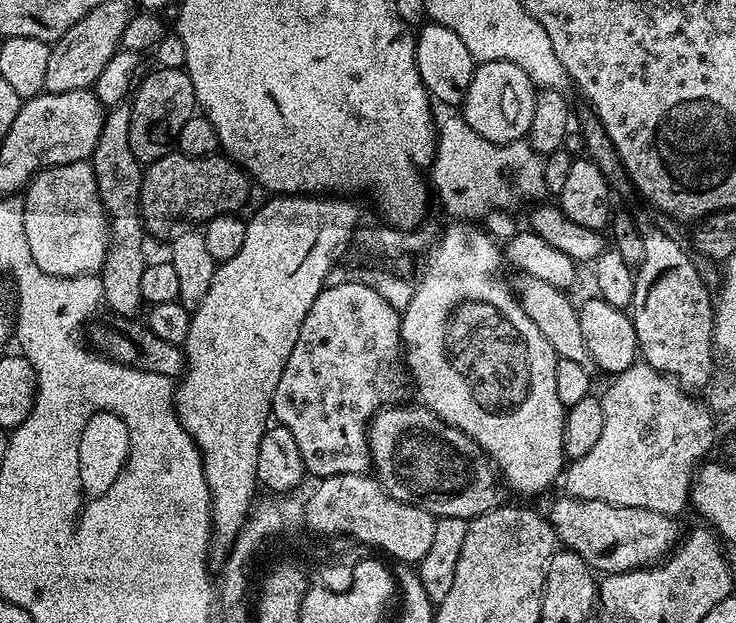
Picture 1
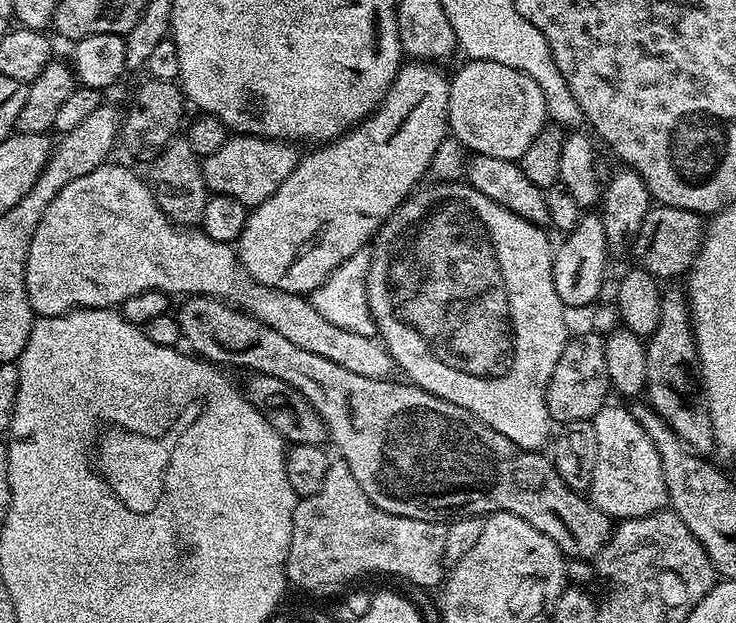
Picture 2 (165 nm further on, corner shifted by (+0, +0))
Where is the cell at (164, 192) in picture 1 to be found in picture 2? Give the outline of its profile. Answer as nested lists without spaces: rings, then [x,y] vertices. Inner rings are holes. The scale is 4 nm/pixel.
[[[232,134],[226,142],[222,142],[221,148],[214,150],[214,154],[201,159],[202,178],[209,193],[238,198],[238,202],[251,210],[266,202],[266,198],[270,198],[270,194],[274,194],[278,186],[282,186],[282,182],[286,182],[286,178],[290,178],[290,174],[296,169],[301,153],[292,148],[295,147],[283,140]]]

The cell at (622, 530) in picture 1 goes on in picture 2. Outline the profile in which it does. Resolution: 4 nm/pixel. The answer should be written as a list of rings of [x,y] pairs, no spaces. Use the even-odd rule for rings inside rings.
[[[188,296],[185,301],[180,312],[175,313],[181,341],[185,345],[188,343],[187,347],[209,364],[225,369],[249,368],[249,373],[270,374],[294,386],[294,390],[303,394],[310,406],[318,410],[322,422],[328,427],[330,444],[340,451],[337,452],[339,459],[350,466],[350,474],[354,474],[358,486],[366,490],[366,498],[370,498],[374,506],[390,514],[437,522],[462,516],[486,517],[493,512],[514,514],[530,522],[534,530],[542,530],[542,534],[546,534],[546,538],[550,538],[560,553],[572,562],[591,561],[611,538],[613,517],[595,508],[587,495],[571,489],[559,477],[553,461],[547,455],[543,456],[543,451],[519,448],[506,438],[506,434],[498,434],[498,430],[486,426],[486,422],[462,410],[462,406],[454,406],[411,382],[399,384],[396,378],[362,378],[362,374],[354,374],[354,370],[346,370],[338,366],[338,362],[330,362],[330,358],[310,354],[310,350],[294,346],[290,338],[282,338],[278,330],[255,320],[231,303],[214,296]]]

